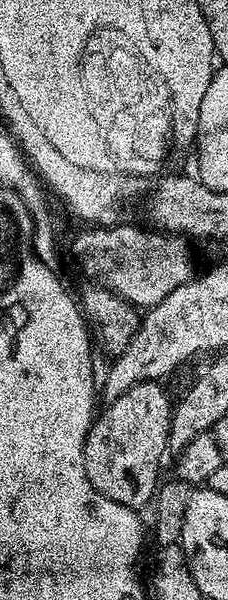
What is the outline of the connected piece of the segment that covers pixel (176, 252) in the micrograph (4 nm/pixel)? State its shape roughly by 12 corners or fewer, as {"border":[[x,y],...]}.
{"border":[[123,224],[73,243],[96,282],[148,309],[195,277],[186,238]]}

